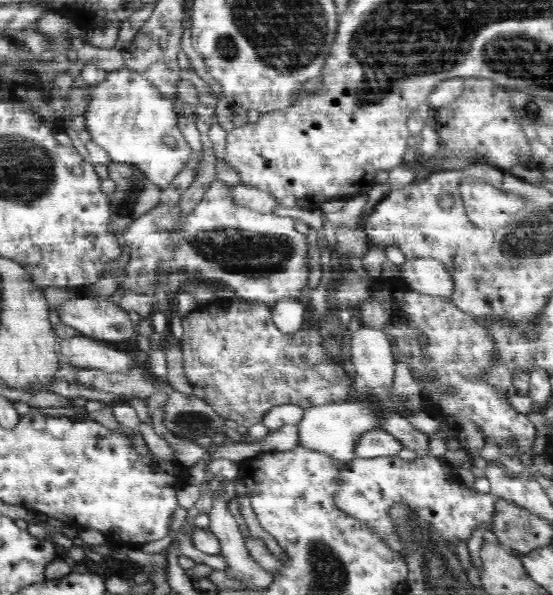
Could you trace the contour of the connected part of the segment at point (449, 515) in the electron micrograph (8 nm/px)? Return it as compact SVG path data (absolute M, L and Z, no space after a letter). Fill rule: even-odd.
M399 456L389 457L374 457L374 458L355 458L349 462L343 462L344 469L340 472L340 481L342 481L341 490L335 493L335 503L339 510L359 519L361 524L367 524L367 528L373 528L377 534L384 540L384 543L391 549L401 549L398 551L405 559L405 552L403 552L403 545L401 545L401 538L399 538L396 532L396 525L388 514L392 505L397 502L403 502L409 511L413 510L417 514L419 520L423 520L423 523L433 526L433 532L440 536L440 539L446 541L446 545L452 547L452 551L455 553L455 547L453 542L456 539L464 540L465 543L470 538L473 529L476 526L483 527L485 529L484 542L498 543L496 535L492 533L490 527L492 523L492 506L494 501L491 499L491 493L482 493L475 490L462 487L460 476L458 471L455 470L444 459L432 456L417 457L415 460L405 461Z

